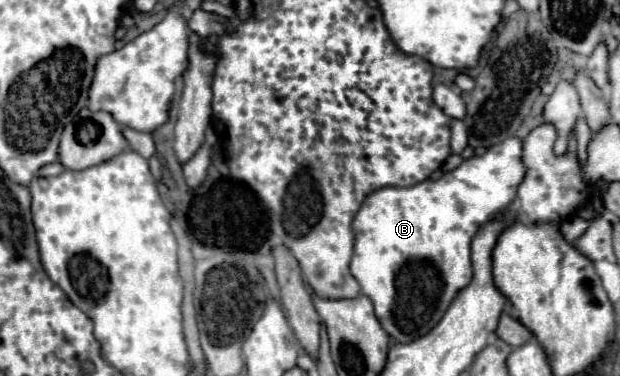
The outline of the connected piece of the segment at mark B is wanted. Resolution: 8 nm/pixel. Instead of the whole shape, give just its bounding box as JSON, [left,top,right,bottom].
[351,137,527,343]

